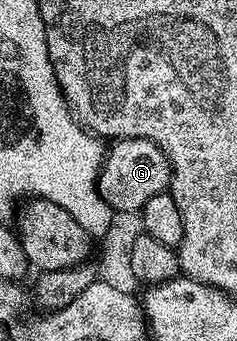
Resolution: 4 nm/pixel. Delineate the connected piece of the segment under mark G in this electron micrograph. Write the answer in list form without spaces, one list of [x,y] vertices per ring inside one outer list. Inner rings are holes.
[[[122,138],[111,143],[100,167],[100,195],[113,211],[135,215],[143,210],[146,200],[165,193],[172,181],[173,163],[154,144],[145,138]]]

